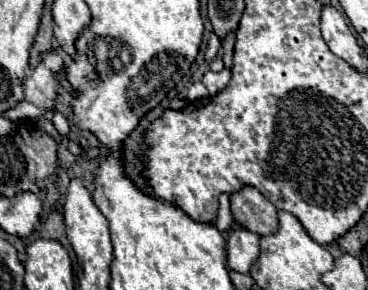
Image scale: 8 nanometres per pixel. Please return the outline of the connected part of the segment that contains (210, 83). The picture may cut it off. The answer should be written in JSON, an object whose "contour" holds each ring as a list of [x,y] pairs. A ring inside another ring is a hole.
{"contour":[[[223,69],[219,73],[207,71],[203,75],[203,83],[209,89],[209,95],[217,95],[221,89],[225,89],[225,85],[229,83],[229,79],[231,79],[231,69]]]}

